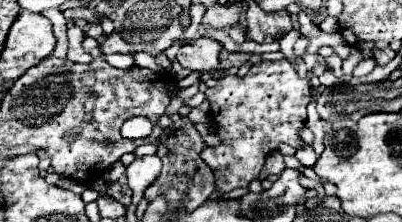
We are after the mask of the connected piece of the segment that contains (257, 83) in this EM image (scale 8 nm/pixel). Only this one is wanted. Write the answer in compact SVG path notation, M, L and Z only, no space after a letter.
M261 61L251 67L251 71L241 79L237 75L227 75L217 81L213 89L207 89L207 101L211 103L213 119L211 123L217 127L217 135L221 137L221 145L205 147L201 151L201 159L213 169L217 191L231 191L235 187L247 187L253 179L259 177L265 157L271 151L277 151L281 143L289 143L295 149L303 147L299 137L299 129L305 125L307 119L307 105L311 101L311 89L307 87L307 79L299 77L293 63L289 61Z

